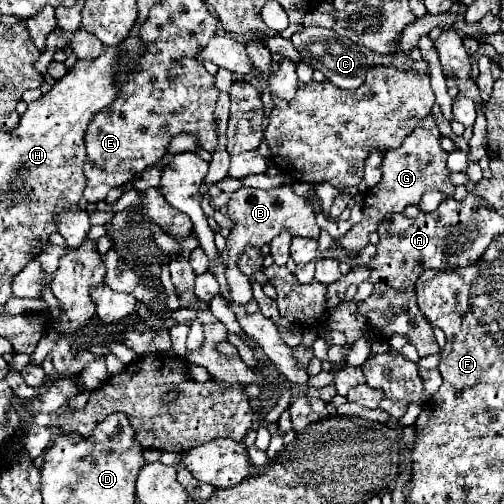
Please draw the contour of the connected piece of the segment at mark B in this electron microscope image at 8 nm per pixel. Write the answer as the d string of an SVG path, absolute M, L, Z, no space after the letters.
M242 186L230 198L228 216L234 222L234 228L228 236L230 254L228 254L226 278L228 278L228 286L230 286L230 298L232 298L232 302L236 302L240 306L246 306L252 300L252 286L248 284L248 278L236 266L236 260L244 252L246 244L254 244L260 248L264 244L272 242L272 238L278 236L284 228L290 230L294 236L318 238L318 234L320 234L320 226L314 220L314 206L306 198L294 194L288 186L280 186L274 190L260 190L260 188Z

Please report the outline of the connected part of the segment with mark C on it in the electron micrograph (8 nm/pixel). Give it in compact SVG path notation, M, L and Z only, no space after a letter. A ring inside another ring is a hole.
M310 26L304 28L302 32L294 34L294 48L300 52L300 58L310 64L314 70L320 70L328 82L342 90L354 90L364 82L364 76L368 68L372 66L390 66L390 68L400 68L400 70L412 70L412 72L428 72L428 62L424 58L412 60L410 54L406 52L396 52L396 54L378 54L368 48L360 48L360 44L352 44L352 40L344 40L342 36L336 36L336 32Z

